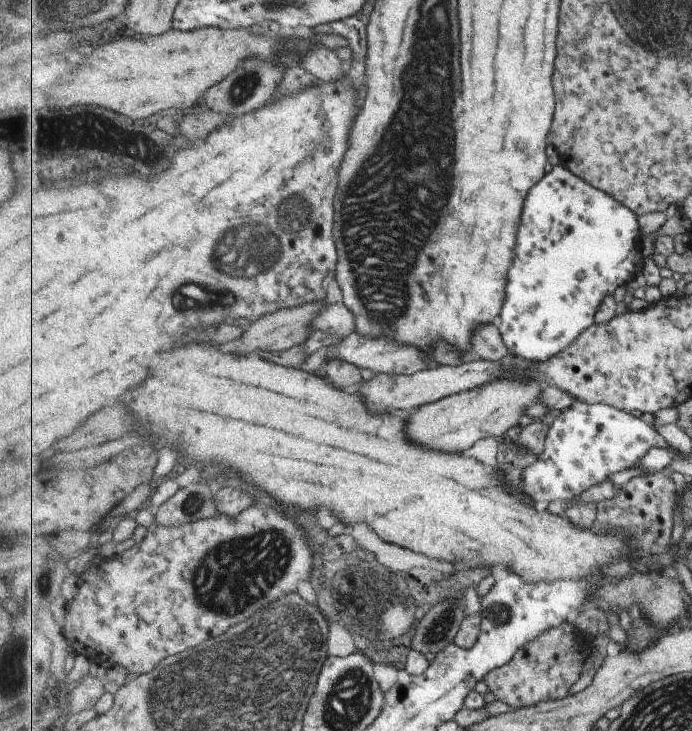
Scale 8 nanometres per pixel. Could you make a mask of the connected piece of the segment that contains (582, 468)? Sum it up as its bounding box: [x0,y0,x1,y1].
[520,400,667,502]

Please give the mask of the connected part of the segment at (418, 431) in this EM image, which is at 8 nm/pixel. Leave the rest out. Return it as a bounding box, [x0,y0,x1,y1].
[407,377,545,454]

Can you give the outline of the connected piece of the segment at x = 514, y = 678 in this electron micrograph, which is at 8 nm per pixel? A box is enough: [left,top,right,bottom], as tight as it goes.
[484,619,591,709]

